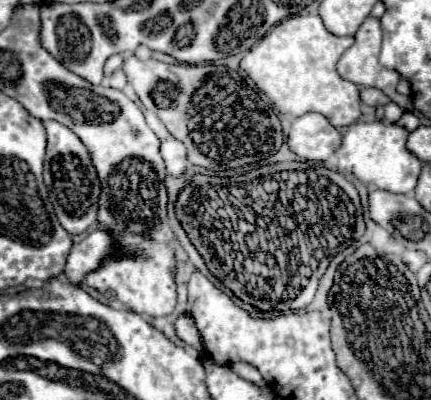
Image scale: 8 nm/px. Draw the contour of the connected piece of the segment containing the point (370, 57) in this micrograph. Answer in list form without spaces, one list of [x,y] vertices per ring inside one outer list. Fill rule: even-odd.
[[[369,16],[359,26],[355,34],[355,44],[343,52],[337,62],[337,72],[341,78],[355,82],[357,86],[373,86],[393,96],[399,82],[395,70],[387,70],[379,64],[381,50],[381,24],[377,18]]]

